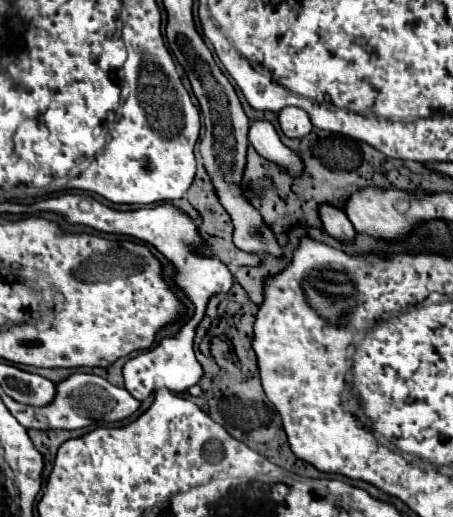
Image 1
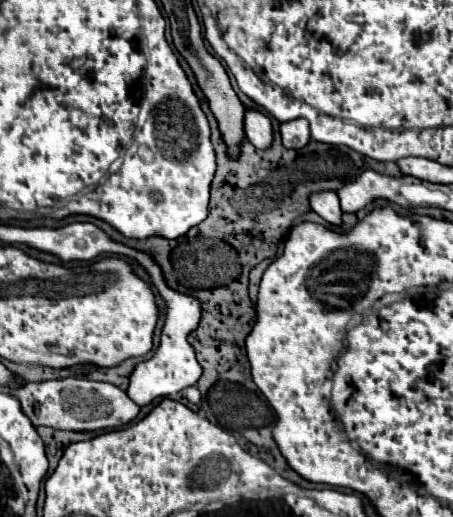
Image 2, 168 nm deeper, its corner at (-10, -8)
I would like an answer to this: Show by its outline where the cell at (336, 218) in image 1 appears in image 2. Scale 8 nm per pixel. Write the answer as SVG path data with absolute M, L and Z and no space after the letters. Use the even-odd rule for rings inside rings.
M326 191L322 195L310 195L312 211L316 211L324 221L340 227L342 225L342 209L338 195L334 191Z

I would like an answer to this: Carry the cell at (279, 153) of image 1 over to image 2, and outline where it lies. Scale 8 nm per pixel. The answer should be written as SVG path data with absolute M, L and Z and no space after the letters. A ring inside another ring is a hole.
M246 111L244 115L244 129L246 129L246 137L248 141L256 147L256 149L270 149L272 141L274 141L274 131L272 131L272 123L266 115L262 115L260 111Z

